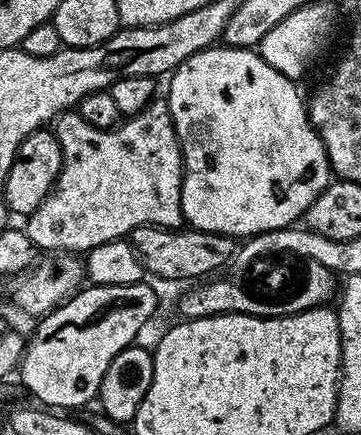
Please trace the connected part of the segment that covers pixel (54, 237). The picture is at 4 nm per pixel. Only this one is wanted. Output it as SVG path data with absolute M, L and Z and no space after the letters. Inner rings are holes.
M156 98L150 100L145 106L145 110L141 110L135 116L124 119L122 123L114 128L89 126L89 122L85 122L85 118L81 118L78 111L72 110L70 112L63 112L60 116L55 117L53 121L53 131L57 138L57 142L61 146L61 152L63 154L61 174L57 178L55 185L51 187L51 192L45 198L45 202L41 202L41 206L37 206L37 210L26 217L25 220L25 231L27 236L35 244L36 249L42 250L47 254L58 254L60 252L86 254L93 246L101 246L101 242L124 239L124 237L138 226L138 224L152 224L158 228L184 227L185 221L183 219L183 207L181 206L181 190L183 189L183 150L179 146L177 130L175 129L175 123L171 117L171 111L169 110L166 99Z

